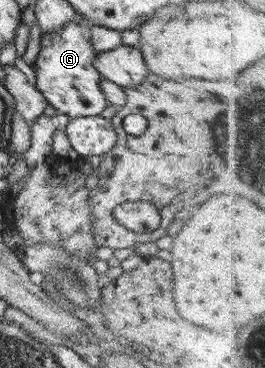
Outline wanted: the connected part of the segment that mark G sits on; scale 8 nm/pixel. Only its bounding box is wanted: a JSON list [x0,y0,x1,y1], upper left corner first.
[30,22,108,117]

